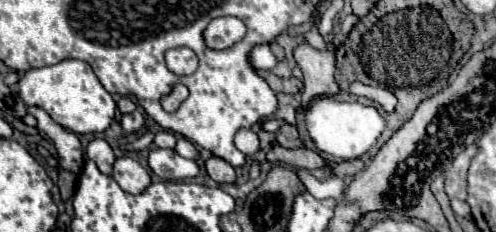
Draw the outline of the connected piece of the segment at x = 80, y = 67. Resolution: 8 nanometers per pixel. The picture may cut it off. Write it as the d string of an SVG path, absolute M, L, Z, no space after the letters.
M64 59L56 65L26 71L18 81L18 93L28 107L44 109L58 125L74 133L102 133L116 113L112 95L102 87L92 67L78 59Z

